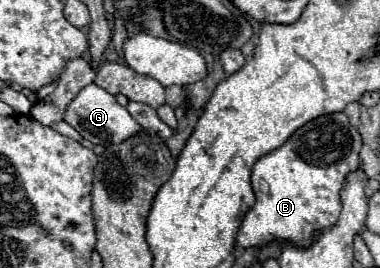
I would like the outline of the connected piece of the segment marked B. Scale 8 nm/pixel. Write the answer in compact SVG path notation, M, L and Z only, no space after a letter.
M332 113L308 121L282 147L260 157L254 165L254 193L258 193L258 199L254 207L244 215L242 227L236 235L236 245L248 249L282 239L294 243L296 247L308 247L316 231L332 227L338 221L342 209L340 191L346 185L346 175L358 169L360 149L362 149L362 139L356 127L350 125L344 113Z

